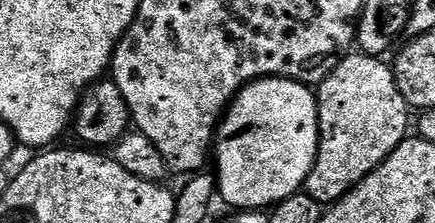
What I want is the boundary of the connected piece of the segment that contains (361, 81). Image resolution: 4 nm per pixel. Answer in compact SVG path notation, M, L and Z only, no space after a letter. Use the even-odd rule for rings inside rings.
M350 52L315 90L319 112L319 144L315 164L307 176L304 193L322 204L338 202L399 144L405 141L409 130L411 108L403 100L388 61L369 54Z

